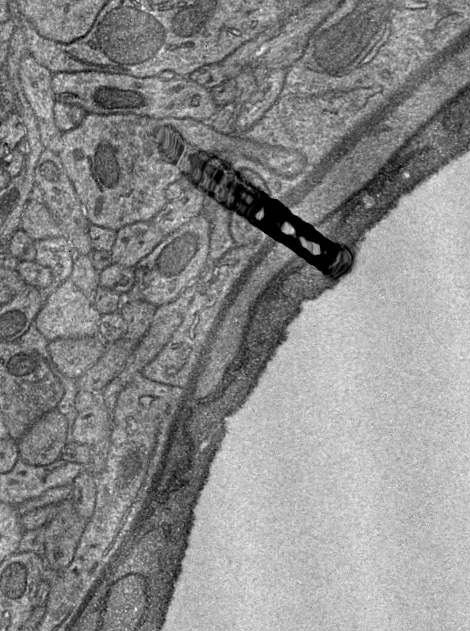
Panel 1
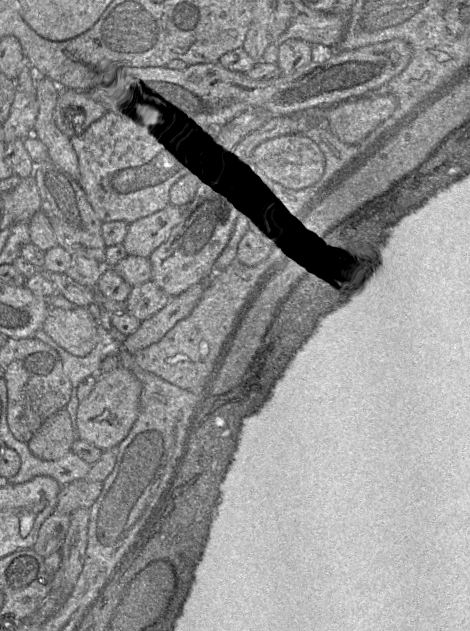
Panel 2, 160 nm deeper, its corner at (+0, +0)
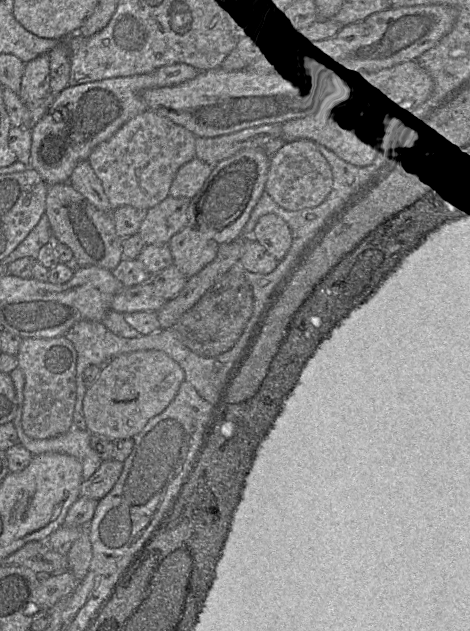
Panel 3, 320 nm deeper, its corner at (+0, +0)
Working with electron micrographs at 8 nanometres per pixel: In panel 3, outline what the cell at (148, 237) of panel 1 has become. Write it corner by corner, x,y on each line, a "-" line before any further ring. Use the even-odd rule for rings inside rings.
167,196
147,210
138,233
145,244
167,244
187,222
190,198

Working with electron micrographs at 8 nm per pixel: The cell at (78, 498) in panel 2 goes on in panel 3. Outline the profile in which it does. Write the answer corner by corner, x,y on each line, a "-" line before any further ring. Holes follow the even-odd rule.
114,459
104,460
90,478
83,480
80,496
100,500
113,488
122,469
123,462

